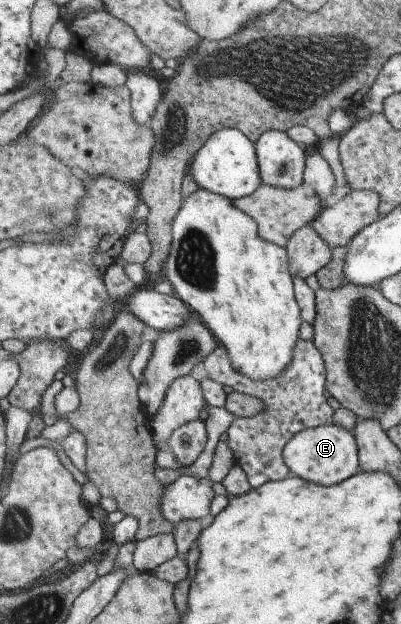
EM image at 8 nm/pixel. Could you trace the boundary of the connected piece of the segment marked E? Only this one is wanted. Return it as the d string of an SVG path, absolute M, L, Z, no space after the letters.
M335 423L308 428L297 433L285 447L284 457L292 475L325 486L342 483L362 471L357 437L353 430Z

